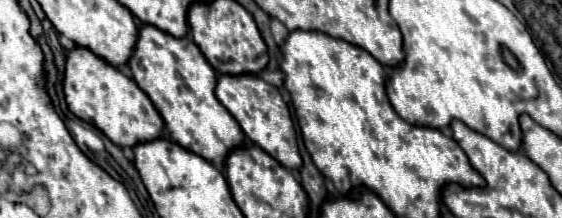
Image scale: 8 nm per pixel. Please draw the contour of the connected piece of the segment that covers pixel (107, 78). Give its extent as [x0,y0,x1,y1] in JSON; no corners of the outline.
[62,46,164,146]

